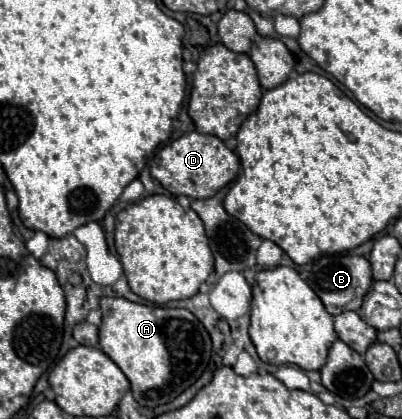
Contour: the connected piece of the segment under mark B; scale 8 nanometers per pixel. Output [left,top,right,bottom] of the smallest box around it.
[306,253,372,315]

